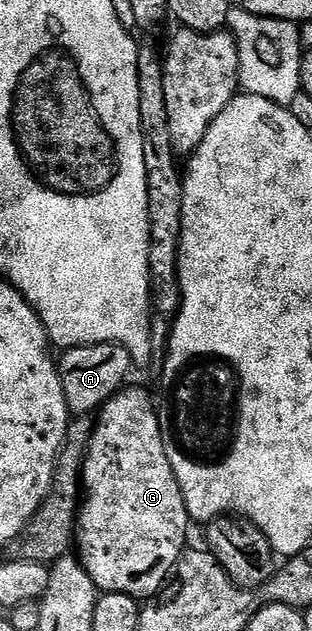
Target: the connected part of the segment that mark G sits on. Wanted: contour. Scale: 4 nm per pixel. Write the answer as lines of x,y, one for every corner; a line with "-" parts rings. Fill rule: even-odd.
122,388
116,395
105,405
101,406
95,417
93,434
89,440
89,446
85,452
85,465
81,469
81,484
83,486
83,500
79,505
77,515
77,525
75,528
75,553
81,562
81,566
91,575
91,579
97,584
101,593
122,593
128,597
138,599
153,599
161,589
161,584
165,580
170,580
171,574
176,570
177,560
181,558
182,553
187,548
185,536
189,533
191,518
187,511
187,503
183,499
183,491
179,487
179,479
175,479
175,471
171,467
171,459
167,459
167,450
164,449
165,434
163,432
162,422
159,420
159,409
149,398
149,393
145,389

